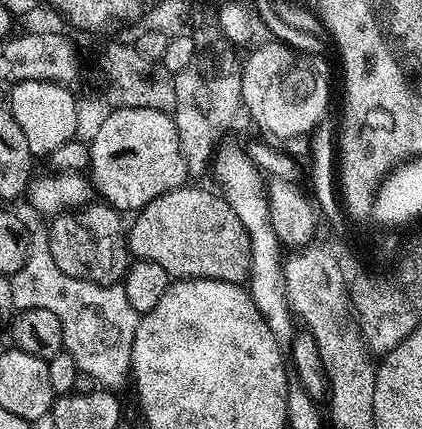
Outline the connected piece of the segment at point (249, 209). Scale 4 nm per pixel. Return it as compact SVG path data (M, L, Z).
M224 147L219 148L215 154L212 173L213 176L216 175L223 199L228 201L229 207L240 218L240 223L244 225L248 233L250 277L246 282L246 288L256 309L267 322L268 329L271 329L277 344L283 349L288 349L294 341L296 326L294 327L294 315L287 301L287 283L283 275L285 267L283 248L277 233L272 229L270 202L264 188L264 179L261 171L247 157L243 148Z

